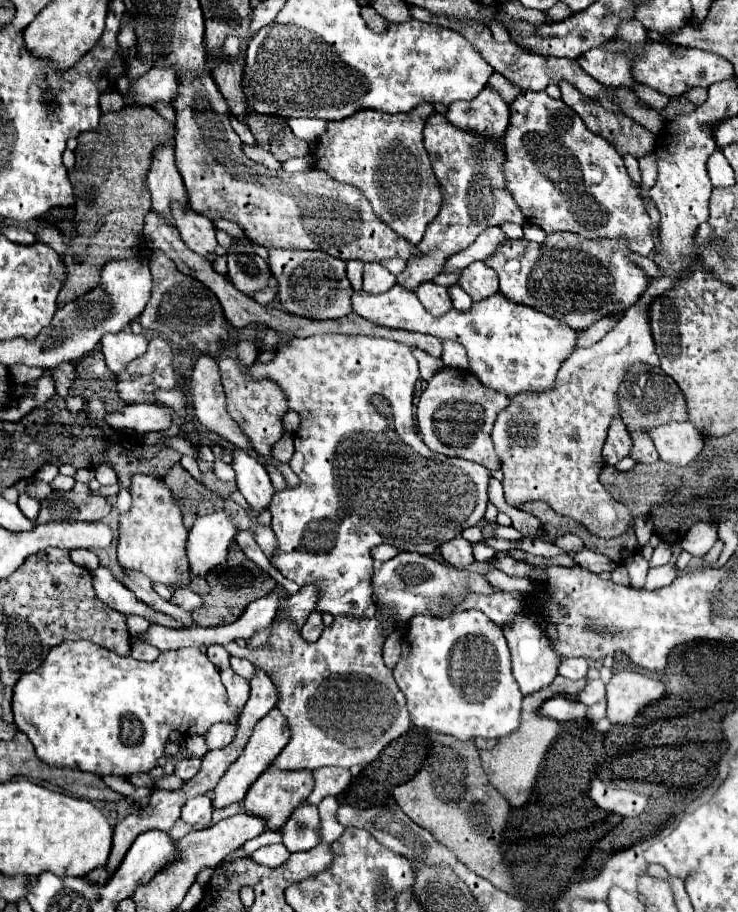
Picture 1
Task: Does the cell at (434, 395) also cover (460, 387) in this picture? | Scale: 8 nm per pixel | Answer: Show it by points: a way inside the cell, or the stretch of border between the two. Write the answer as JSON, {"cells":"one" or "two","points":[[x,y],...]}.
{"cells":"one","points":[[447,392]]}

